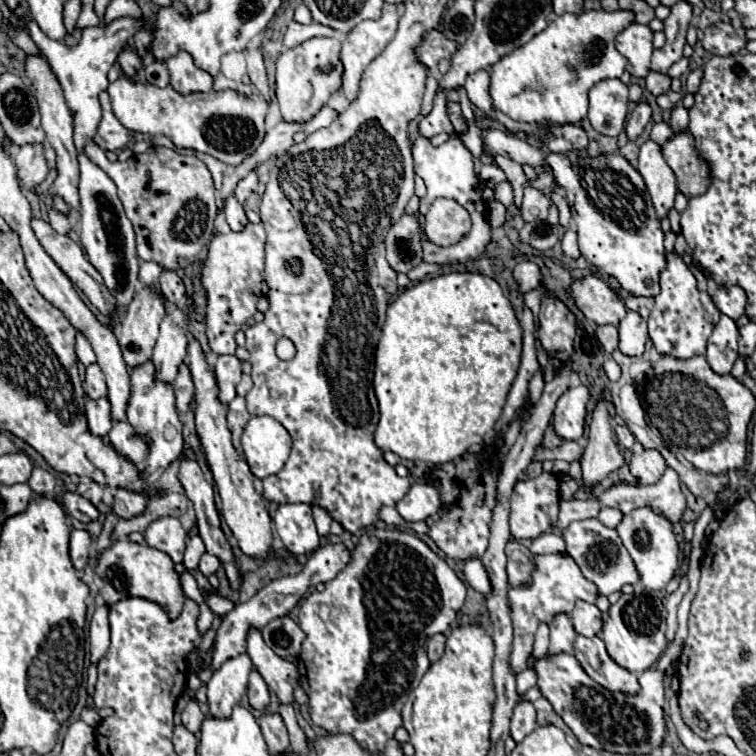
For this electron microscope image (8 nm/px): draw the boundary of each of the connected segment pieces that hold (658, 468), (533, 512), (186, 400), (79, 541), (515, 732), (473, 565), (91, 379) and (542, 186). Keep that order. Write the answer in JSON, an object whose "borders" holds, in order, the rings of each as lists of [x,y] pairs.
{"borders":[[[[643,449],[641,453],[635,453],[631,457],[629,469],[631,469],[631,475],[639,479],[639,485],[651,485],[659,481],[659,477],[667,469],[667,463],[657,449]]],[[[541,473],[529,481],[517,481],[511,495],[511,511],[509,511],[509,527],[513,539],[537,539],[549,527],[557,523],[559,513],[559,475]]],[[[187,361],[179,367],[179,375],[173,383],[173,391],[175,391],[175,403],[177,403],[177,411],[181,415],[185,415],[189,411],[189,405],[193,401],[193,381],[189,375],[189,367]]],[[[73,531],[71,533],[71,543],[69,543],[69,555],[71,563],[77,571],[81,571],[87,565],[87,551],[91,545],[91,537],[87,531]]],[[[517,703],[511,717],[511,737],[515,743],[521,743],[525,735],[529,735],[537,727],[535,723],[535,707],[531,703]]],[[[469,559],[463,563],[463,573],[473,589],[477,589],[483,595],[489,595],[493,585],[489,583],[489,573],[485,571],[483,563],[479,559]]],[[[97,363],[87,367],[87,395],[91,399],[101,399],[107,397],[107,385],[105,385],[105,375],[99,369]]],[[[547,165],[535,167],[535,171],[537,171],[537,179],[531,179],[529,185],[533,185],[539,191],[543,191],[545,195],[551,195],[555,189],[559,189],[557,183],[553,183],[553,171],[549,171]]]]}

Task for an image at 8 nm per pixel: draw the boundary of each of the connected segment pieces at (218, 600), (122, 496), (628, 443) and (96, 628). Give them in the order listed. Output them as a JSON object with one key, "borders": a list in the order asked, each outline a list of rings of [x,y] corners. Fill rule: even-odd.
{"borders":[[[[209,591],[207,595],[205,595],[205,603],[209,605],[209,609],[213,611],[213,615],[217,615],[217,617],[225,617],[233,607],[235,607],[235,603],[231,601],[231,599],[225,599],[225,597],[221,597],[217,591]]],[[[119,487],[115,491],[115,501],[113,501],[113,513],[121,519],[131,519],[139,513],[145,511],[145,505],[147,505],[147,499],[145,495],[137,493],[137,491],[131,491],[131,489],[123,489]]],[[[619,425],[619,427],[615,429],[615,433],[617,433],[617,443],[619,443],[621,447],[627,447],[627,449],[633,447],[635,437],[633,437],[633,433],[631,433],[625,425]]],[[[107,605],[95,609],[91,625],[89,625],[89,647],[91,647],[91,661],[97,663],[105,651],[109,649],[109,611]]]]}

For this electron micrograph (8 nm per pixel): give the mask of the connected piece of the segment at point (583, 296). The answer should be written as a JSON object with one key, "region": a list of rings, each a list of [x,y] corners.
{"region":[[[583,277],[571,285],[577,307],[597,325],[619,325],[627,309],[623,301],[597,277]]]}

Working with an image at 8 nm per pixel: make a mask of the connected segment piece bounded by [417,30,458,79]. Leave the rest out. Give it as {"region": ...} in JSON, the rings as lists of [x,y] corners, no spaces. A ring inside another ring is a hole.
{"region":[[[431,30],[429,35],[425,35],[421,45],[417,45],[417,61],[425,65],[437,79],[439,61],[451,60],[453,51],[456,51],[457,48],[458,45],[454,41],[449,41],[440,31]]]}

